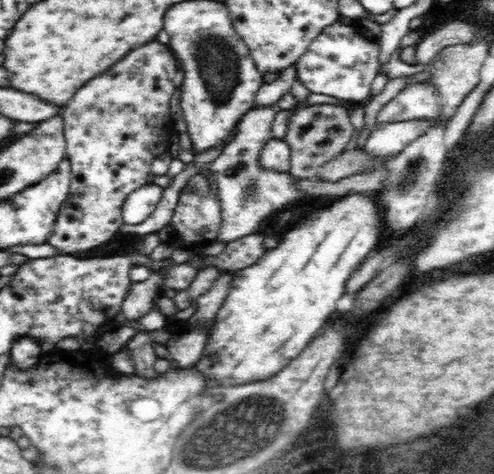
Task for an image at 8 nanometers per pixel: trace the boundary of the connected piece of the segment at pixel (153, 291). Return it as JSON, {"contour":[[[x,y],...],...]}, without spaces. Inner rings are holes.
{"contour":[[[151,271],[147,280],[133,282],[122,302],[122,313],[127,320],[143,318],[147,312],[155,310],[153,302],[164,289],[164,274]]]}

